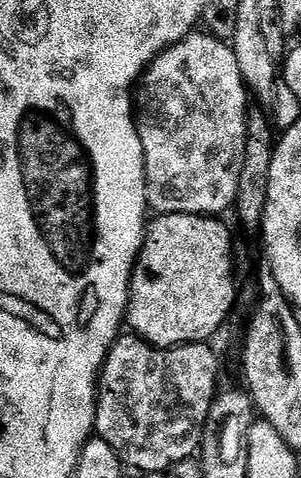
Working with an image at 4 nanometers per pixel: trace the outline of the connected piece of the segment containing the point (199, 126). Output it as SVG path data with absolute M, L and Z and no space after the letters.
M196 30L186 36L181 42L177 42L171 48L166 48L155 61L148 66L143 73L137 91L133 96L133 108L135 111L135 127L139 130L141 146L143 147L143 169L145 170L145 182L147 183L147 207L152 213L160 216L169 214L193 214L194 216L218 217L234 205L237 198L237 182L241 182L241 166L245 166L245 142L247 141L247 117L249 115L249 93L247 84L241 78L241 69L237 67L237 54L233 54L230 43L227 40L219 40L203 30Z

